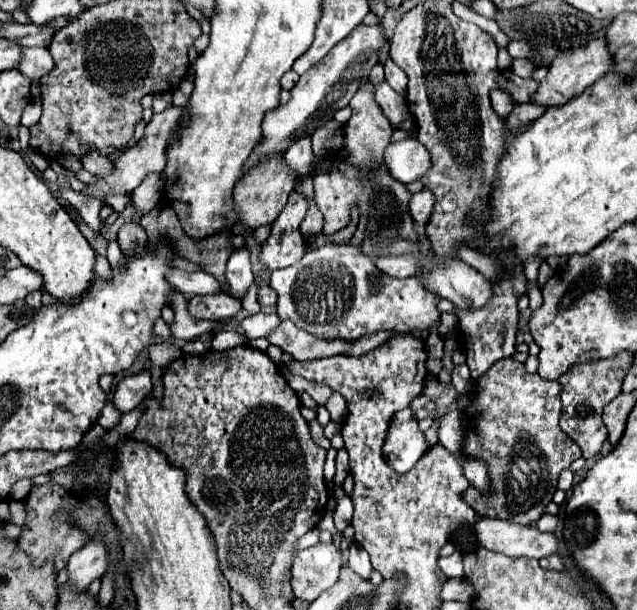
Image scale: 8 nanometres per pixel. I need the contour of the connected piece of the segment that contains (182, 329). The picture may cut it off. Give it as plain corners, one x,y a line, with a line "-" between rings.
181,292
171,294
171,306
175,310
175,322
171,326
173,338
195,340
201,334
211,334
217,326
217,322
213,322
213,320
195,320
195,318
191,318
187,314
187,300

